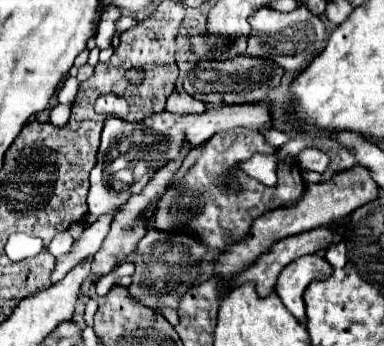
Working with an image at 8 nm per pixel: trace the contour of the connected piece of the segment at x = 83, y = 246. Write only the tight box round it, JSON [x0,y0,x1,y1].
[52,215,114,285]

